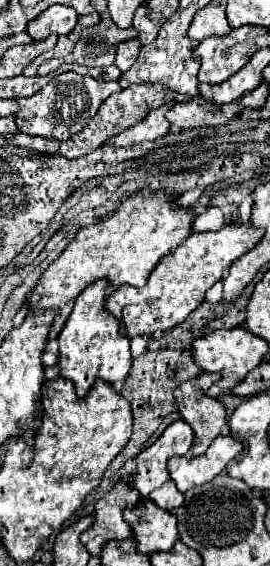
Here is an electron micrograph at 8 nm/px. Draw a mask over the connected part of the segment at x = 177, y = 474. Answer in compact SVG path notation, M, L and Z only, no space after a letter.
M217 436L207 452L201 456L169 458L167 470L177 484L177 490L187 492L193 486L201 486L213 480L241 452L243 446L233 436Z

